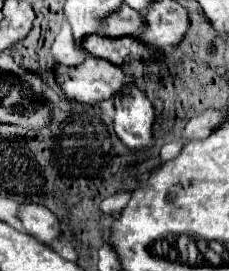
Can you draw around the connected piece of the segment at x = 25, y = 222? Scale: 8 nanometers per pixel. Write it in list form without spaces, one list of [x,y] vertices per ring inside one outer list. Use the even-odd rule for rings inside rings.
[[[22,204],[16,216],[24,230],[34,236],[36,240],[50,244],[52,240],[56,240],[60,236],[60,226],[58,226],[58,218],[44,206],[40,204]]]

